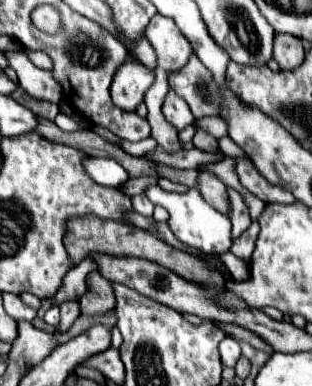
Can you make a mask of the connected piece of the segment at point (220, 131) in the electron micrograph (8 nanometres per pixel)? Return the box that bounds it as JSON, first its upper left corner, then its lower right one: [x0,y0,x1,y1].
[197,116,227,138]

